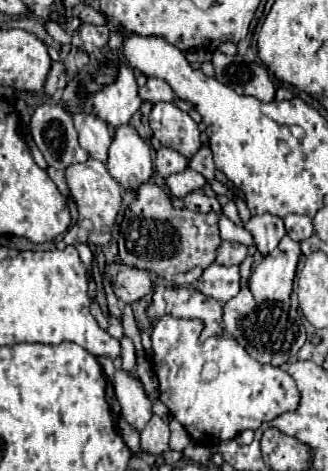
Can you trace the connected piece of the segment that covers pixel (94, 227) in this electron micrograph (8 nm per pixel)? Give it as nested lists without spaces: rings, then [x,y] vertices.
[[[87,159],[85,163],[73,163],[65,169],[65,179],[71,191],[71,197],[77,205],[79,219],[77,223],[65,233],[63,241],[67,245],[79,245],[79,243],[89,243],[89,245],[105,245],[111,241],[111,231],[117,219],[117,213],[121,209],[121,187],[119,183],[109,175],[105,163],[97,159]]]

